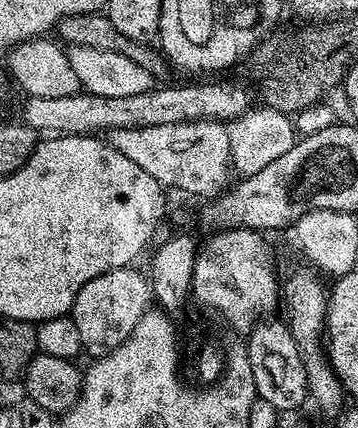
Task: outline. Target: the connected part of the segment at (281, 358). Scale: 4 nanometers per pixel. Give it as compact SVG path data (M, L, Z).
M264 317L251 328L246 336L247 360L253 373L255 393L271 407L279 411L295 411L303 402L308 402L307 374L301 361L298 345L293 341L291 330L282 318Z

